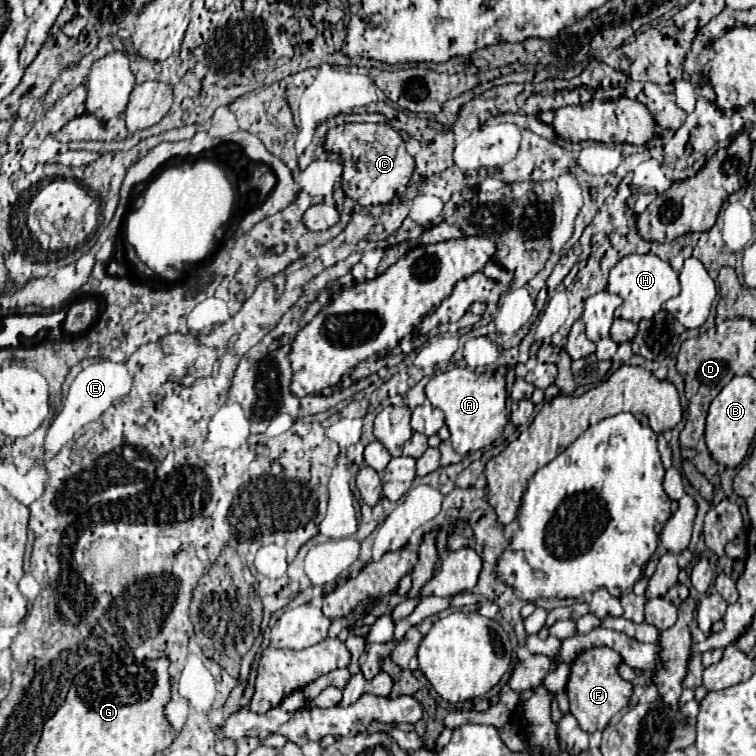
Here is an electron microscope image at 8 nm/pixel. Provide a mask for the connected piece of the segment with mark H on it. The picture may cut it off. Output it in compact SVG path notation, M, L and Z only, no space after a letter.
M627 255L609 271L607 291L621 295L623 299L617 315L621 319L639 323L641 319L651 319L667 299L679 295L679 279L671 265L657 255Z

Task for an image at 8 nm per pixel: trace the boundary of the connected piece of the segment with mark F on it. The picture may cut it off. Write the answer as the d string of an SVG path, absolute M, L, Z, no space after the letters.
M591 647L591 651L583 651L583 655L577 655L577 659L571 663L571 673L567 681L567 697L571 705L571 713L579 721L581 729L587 733L603 731L611 717L619 713L631 699L633 683L623 681L617 673L617 665L621 663L621 655L617 651L611 651L609 647Z

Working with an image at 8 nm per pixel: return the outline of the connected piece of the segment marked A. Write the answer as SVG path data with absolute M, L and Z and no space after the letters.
M453 367L445 373L431 377L425 385L425 395L433 407L439 407L445 413L445 425L451 433L451 443L459 455L489 447L495 439L501 437L503 427L509 421L505 409L505 373L475 373L465 367Z

